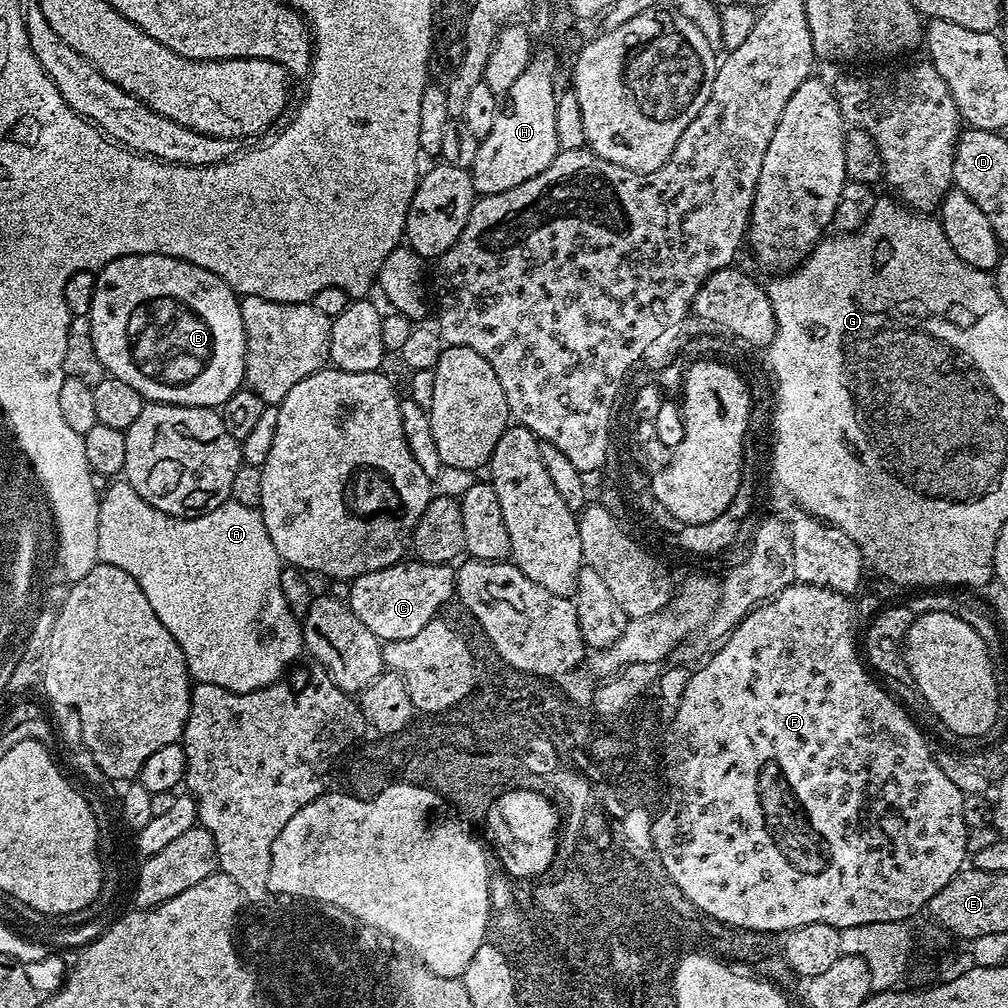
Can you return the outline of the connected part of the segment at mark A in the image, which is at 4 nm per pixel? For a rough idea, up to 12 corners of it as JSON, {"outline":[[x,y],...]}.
{"outline":[[103,489],[126,570],[196,684],[253,692],[305,651],[259,511]]}

